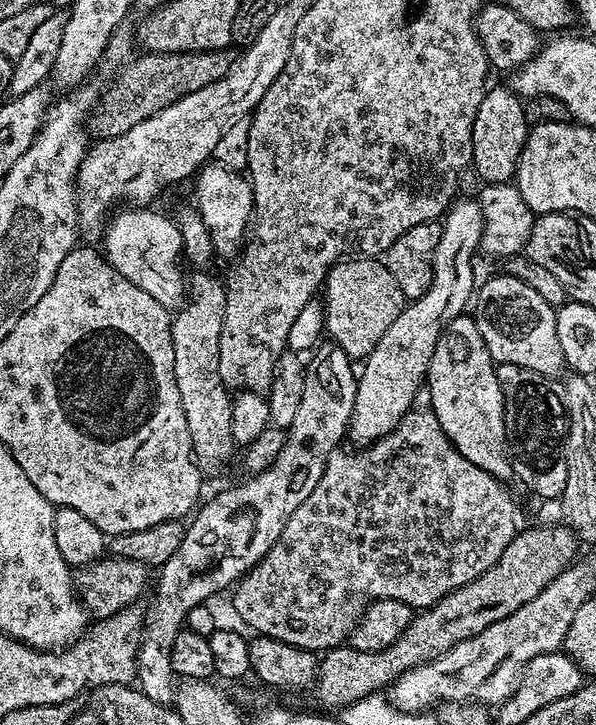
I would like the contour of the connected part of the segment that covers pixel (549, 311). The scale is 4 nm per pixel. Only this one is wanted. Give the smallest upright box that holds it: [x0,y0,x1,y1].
[474,274,565,378]

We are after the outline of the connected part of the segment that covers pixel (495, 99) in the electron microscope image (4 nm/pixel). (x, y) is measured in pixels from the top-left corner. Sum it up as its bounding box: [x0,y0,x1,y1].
[471,87,530,184]

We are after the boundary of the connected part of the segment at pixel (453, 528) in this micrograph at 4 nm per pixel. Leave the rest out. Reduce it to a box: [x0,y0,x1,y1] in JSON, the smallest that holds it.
[232,410,518,654]

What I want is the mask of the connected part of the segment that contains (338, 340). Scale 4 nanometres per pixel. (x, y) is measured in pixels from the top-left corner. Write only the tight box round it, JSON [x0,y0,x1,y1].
[322,258,406,361]

